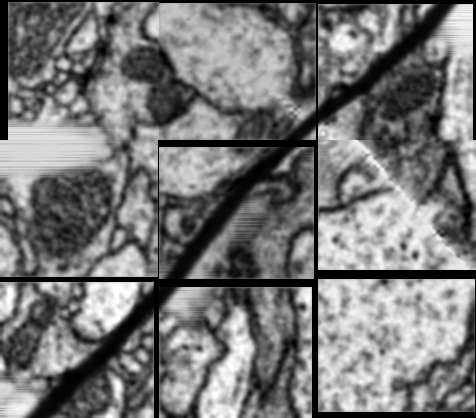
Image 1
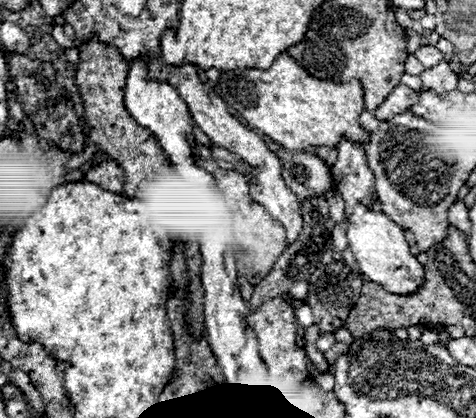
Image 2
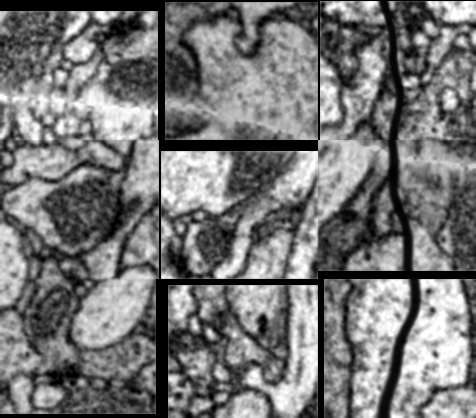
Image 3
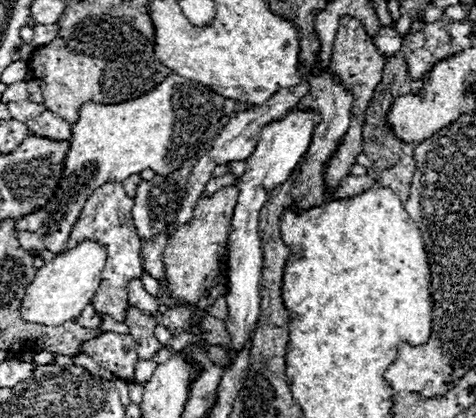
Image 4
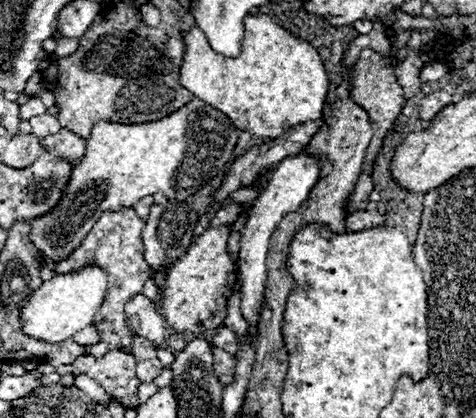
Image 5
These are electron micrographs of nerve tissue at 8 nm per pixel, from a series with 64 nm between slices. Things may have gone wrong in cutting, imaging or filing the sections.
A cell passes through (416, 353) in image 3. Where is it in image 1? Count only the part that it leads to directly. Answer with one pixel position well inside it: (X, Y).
(383, 293)

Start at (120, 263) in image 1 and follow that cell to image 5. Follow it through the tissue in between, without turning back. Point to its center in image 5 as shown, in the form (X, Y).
(67, 304)

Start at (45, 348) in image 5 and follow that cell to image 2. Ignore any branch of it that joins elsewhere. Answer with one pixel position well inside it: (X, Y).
(452, 287)

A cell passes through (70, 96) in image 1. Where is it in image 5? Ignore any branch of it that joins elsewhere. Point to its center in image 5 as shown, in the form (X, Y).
(34, 106)

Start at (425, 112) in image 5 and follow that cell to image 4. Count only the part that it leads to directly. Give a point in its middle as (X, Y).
(420, 62)

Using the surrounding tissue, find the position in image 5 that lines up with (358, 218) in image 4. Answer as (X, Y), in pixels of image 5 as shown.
(366, 254)

